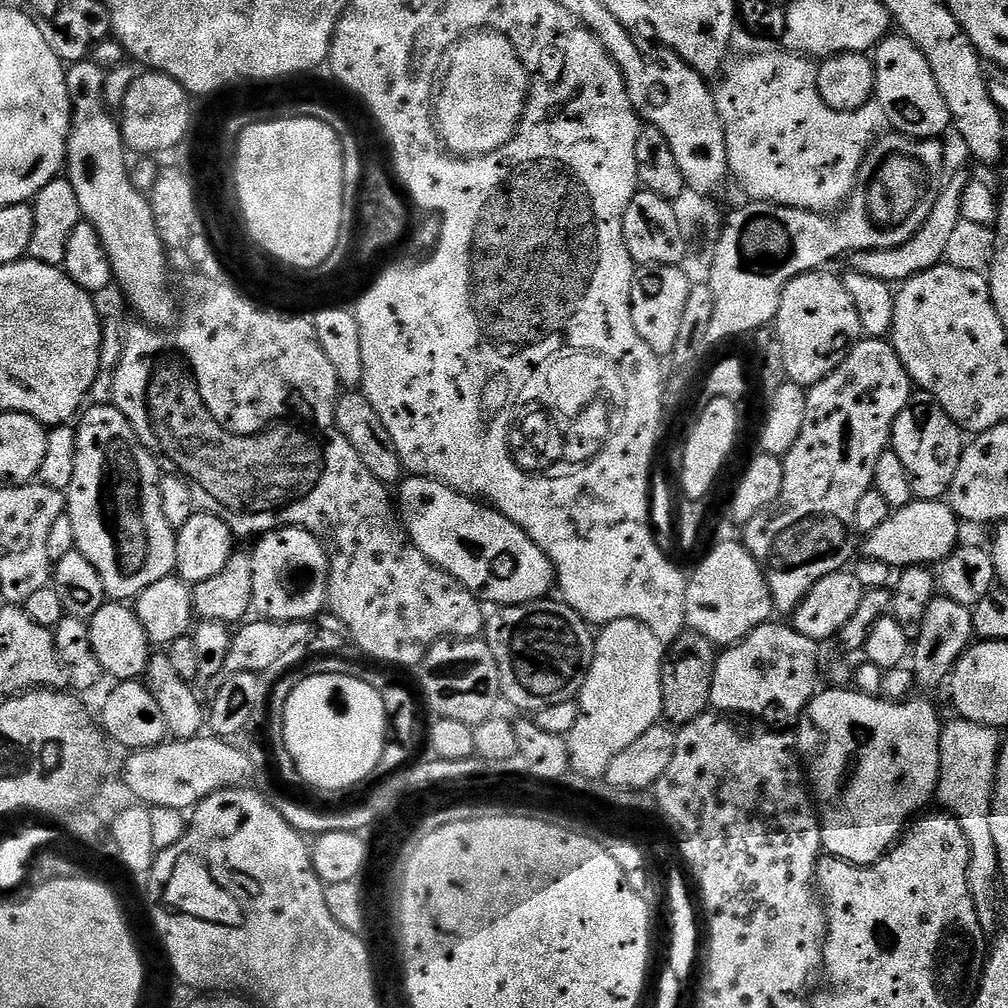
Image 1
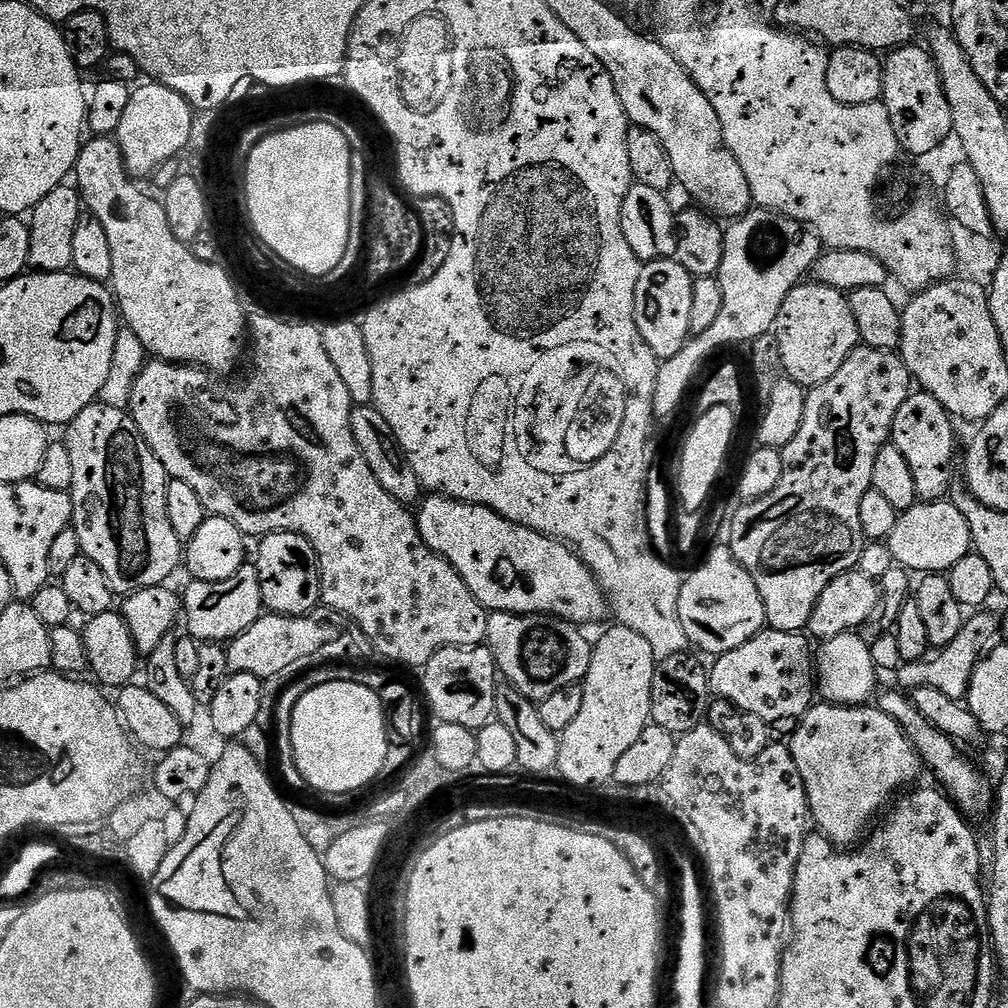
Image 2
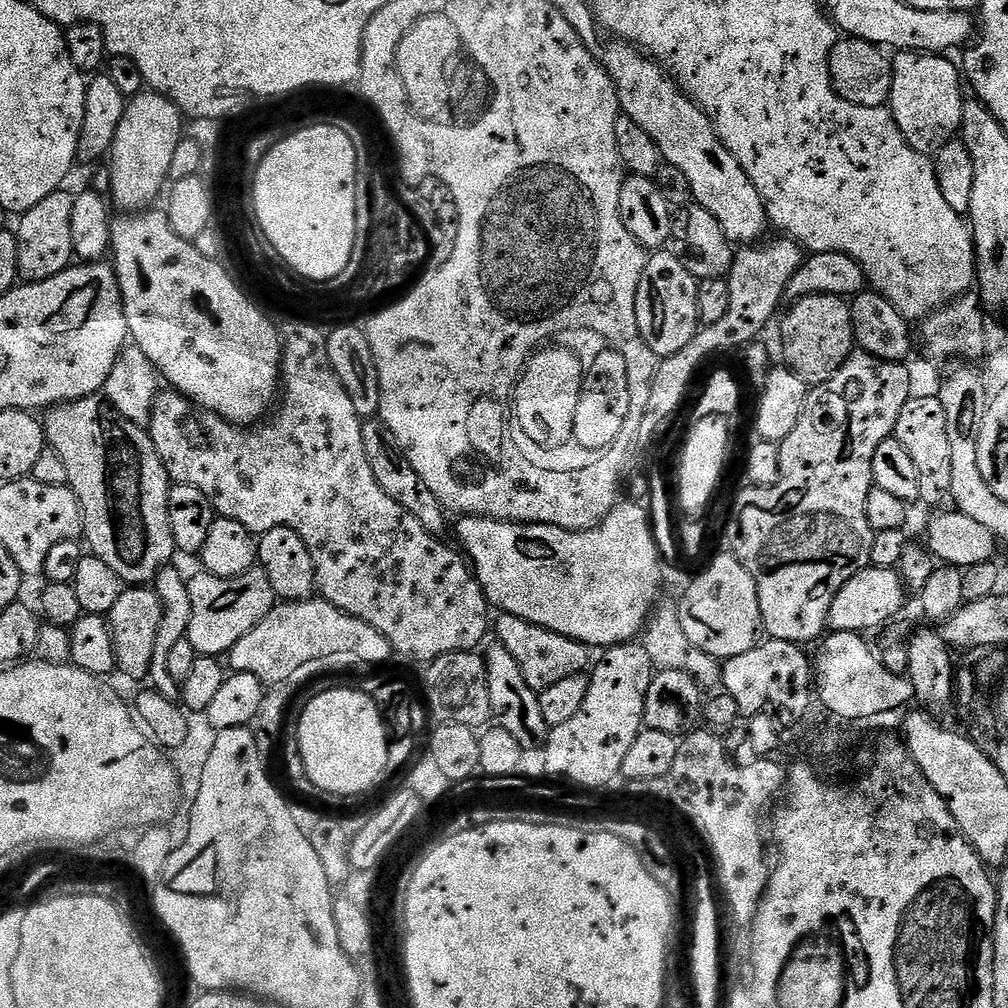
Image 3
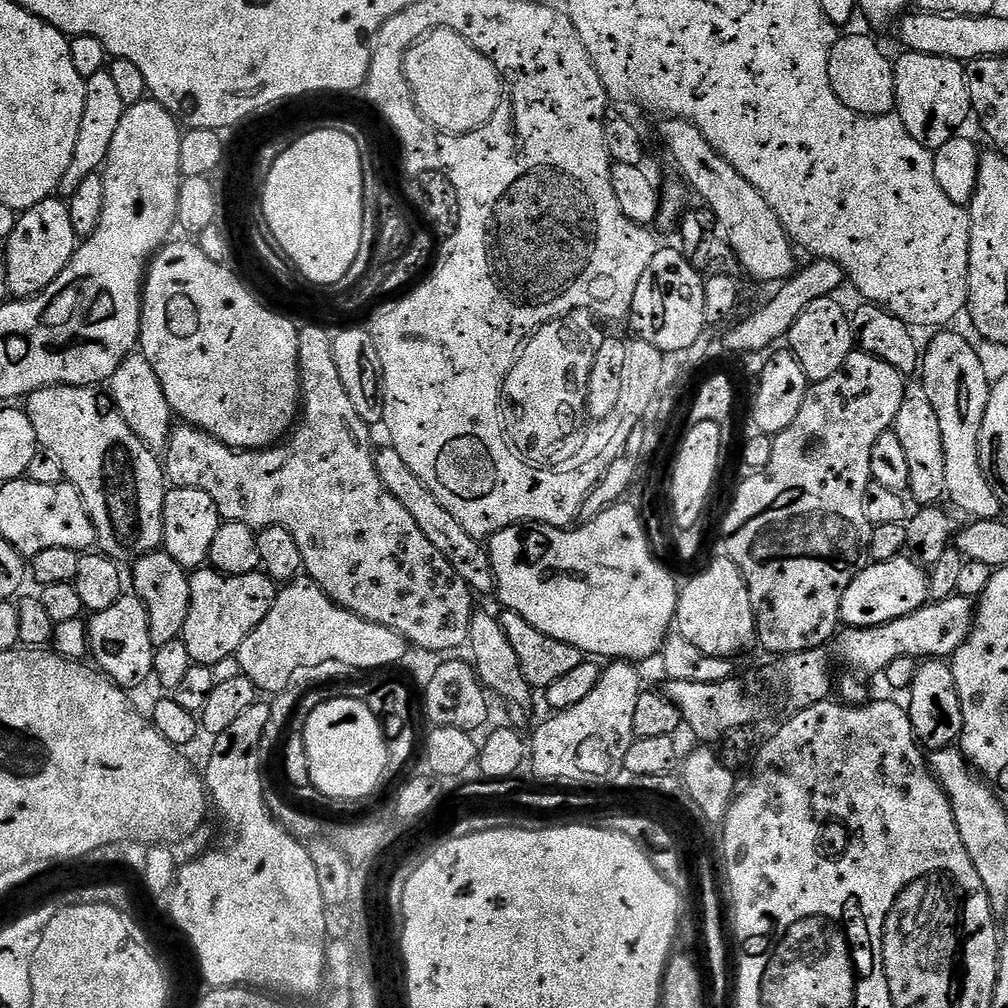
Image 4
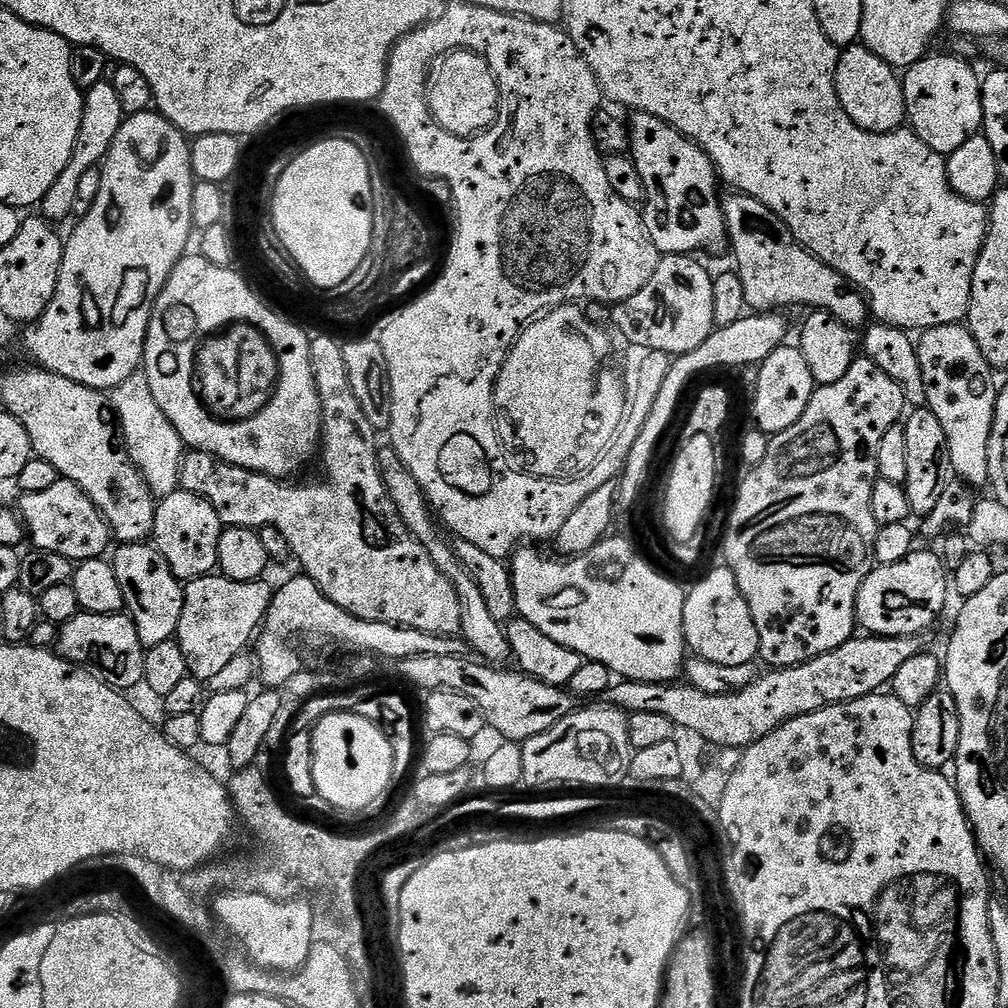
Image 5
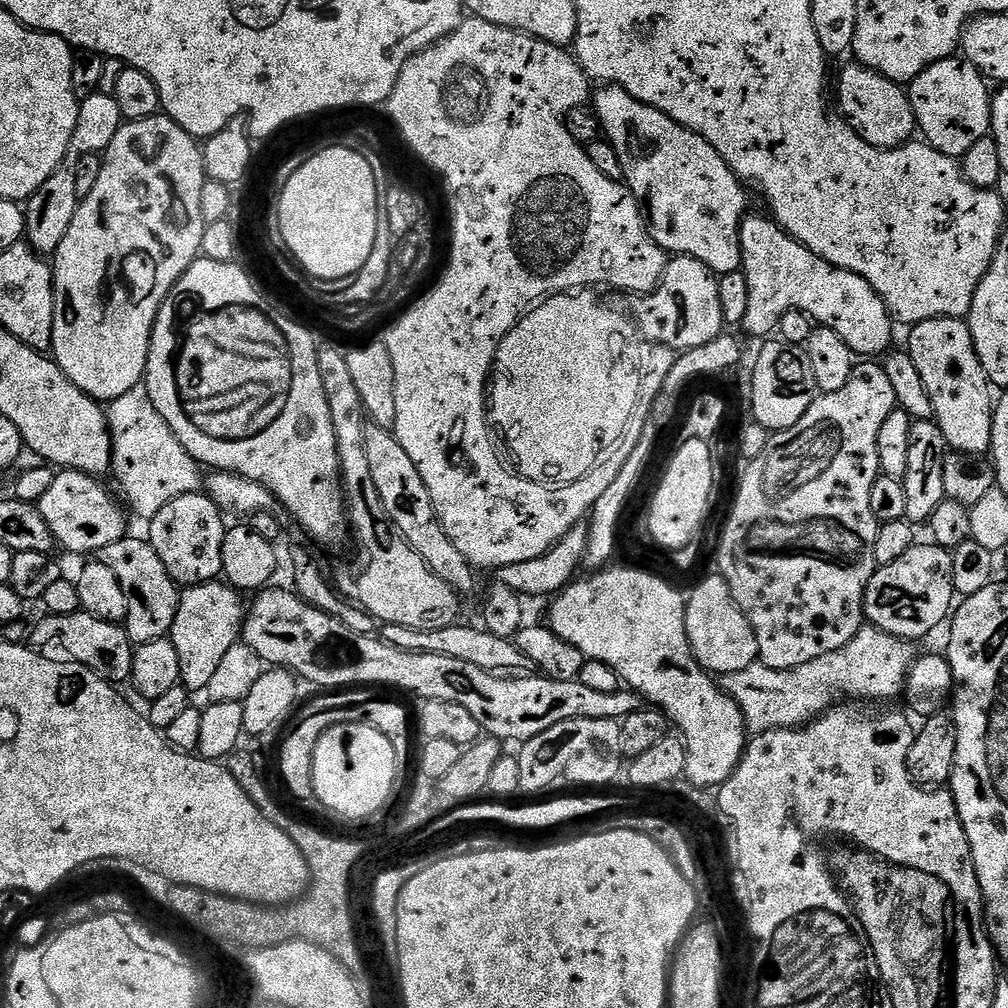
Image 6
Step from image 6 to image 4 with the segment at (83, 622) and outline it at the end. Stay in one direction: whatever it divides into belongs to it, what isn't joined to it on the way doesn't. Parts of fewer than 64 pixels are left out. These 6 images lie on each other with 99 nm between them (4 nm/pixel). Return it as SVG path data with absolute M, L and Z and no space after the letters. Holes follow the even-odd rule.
M135 594L121 595L120 601L110 610L95 613L87 621L90 637L90 656L95 667L103 672L117 688L133 690L139 684L153 679L156 645L150 638L150 618L143 602Z

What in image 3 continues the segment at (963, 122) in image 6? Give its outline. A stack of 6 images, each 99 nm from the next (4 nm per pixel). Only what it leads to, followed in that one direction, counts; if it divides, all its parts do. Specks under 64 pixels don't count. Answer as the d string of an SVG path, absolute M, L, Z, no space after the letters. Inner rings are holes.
M897 51L892 60L890 115L896 120L898 130L904 135L910 147L925 154L936 154L944 144L959 133L962 122L966 103L966 92L962 87L962 72L957 65L955 68L948 59L949 57L944 54Z

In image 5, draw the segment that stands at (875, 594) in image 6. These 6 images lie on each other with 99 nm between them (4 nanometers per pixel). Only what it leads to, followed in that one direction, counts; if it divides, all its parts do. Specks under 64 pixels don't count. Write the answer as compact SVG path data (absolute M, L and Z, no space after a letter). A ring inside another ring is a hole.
M913 550L902 562L873 567L856 599L856 623L873 636L915 636L944 612L950 596L950 573L935 551Z

